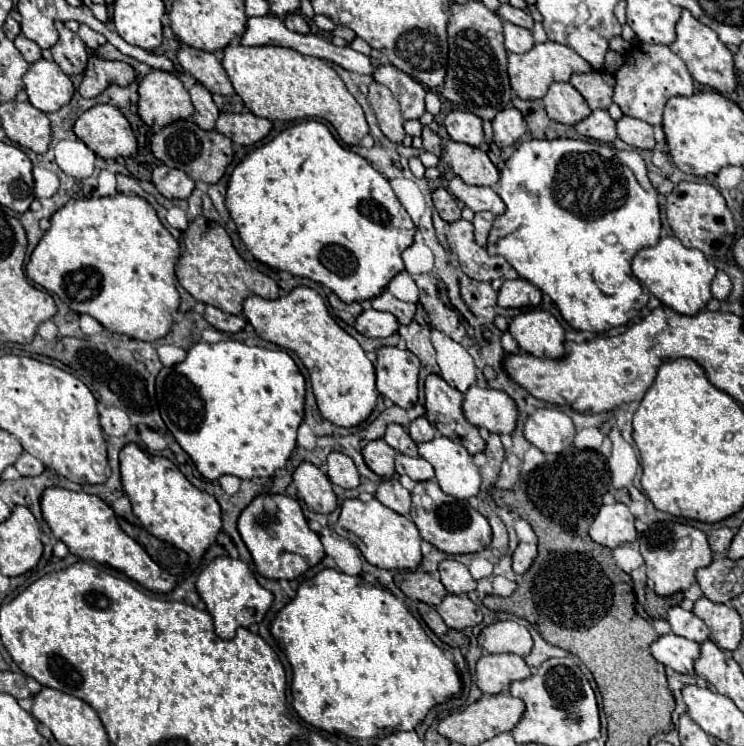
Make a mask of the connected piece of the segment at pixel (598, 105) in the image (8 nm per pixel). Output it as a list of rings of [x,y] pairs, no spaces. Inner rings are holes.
[[[596,70],[586,74],[572,74],[570,84],[584,96],[592,110],[608,110],[608,106],[612,104],[612,88]]]

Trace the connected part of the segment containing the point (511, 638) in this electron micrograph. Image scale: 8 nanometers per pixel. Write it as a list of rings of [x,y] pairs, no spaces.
[[[514,620],[494,622],[486,626],[478,636],[478,644],[490,654],[512,652],[518,656],[526,656],[532,650],[530,632]]]

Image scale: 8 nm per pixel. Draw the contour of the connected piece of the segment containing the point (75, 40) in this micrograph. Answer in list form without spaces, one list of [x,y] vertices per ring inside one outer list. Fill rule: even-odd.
[[[56,22],[56,30],[58,30],[60,38],[50,48],[50,52],[54,56],[54,62],[68,76],[82,74],[86,70],[86,62],[88,62],[88,52],[86,52],[84,42],[80,40],[80,36],[76,32],[66,28],[62,22]]]

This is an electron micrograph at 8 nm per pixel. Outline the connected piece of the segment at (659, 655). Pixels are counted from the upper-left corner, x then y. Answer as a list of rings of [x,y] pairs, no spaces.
[[[664,634],[652,642],[650,652],[660,664],[682,674],[692,674],[694,662],[700,656],[700,644],[676,634]]]

